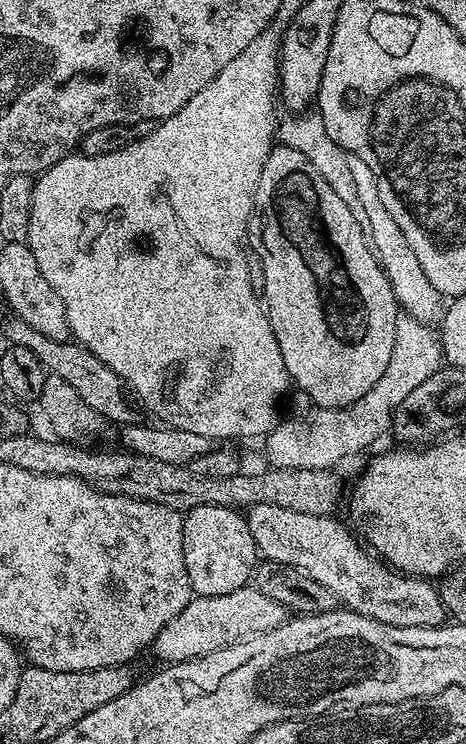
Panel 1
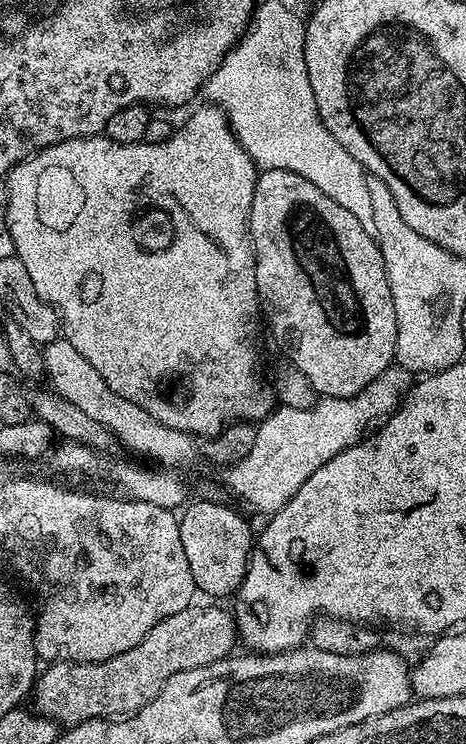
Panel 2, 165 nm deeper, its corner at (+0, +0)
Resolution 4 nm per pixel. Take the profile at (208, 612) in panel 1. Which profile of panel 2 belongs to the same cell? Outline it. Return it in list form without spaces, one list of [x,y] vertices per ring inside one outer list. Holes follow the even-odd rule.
[[[204,602],[208,604],[193,603],[186,610],[178,610],[178,614],[170,614],[138,646],[118,654],[114,658],[106,658],[102,662],[52,662],[48,668],[39,673],[34,685],[34,700],[36,696],[35,711],[39,715],[54,718],[57,725],[71,726],[81,724],[87,720],[103,720],[105,718],[123,718],[131,716],[142,706],[146,706],[154,697],[174,678],[174,674],[182,674],[182,670],[198,670],[198,666],[210,666],[210,662],[227,660],[233,655],[235,644],[238,644],[238,633],[233,613],[219,608],[219,603]]]

